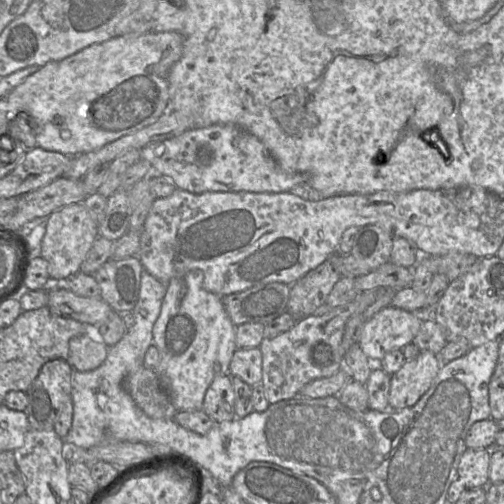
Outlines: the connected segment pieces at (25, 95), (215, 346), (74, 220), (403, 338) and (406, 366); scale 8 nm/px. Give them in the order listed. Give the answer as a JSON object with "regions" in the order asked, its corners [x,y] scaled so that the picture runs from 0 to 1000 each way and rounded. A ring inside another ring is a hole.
{"regions":[[[[290,63],[284,67],[250,67],[224,73],[200,85],[179,89],[153,105],[115,121],[95,123],[79,133],[67,147],[54,153],[42,167],[30,173],[14,190],[12,198],[26,210],[46,214],[71,242],[73,290],[95,300],[117,302],[133,310],[153,310],[163,304],[192,298],[244,270],[306,244],[337,212],[337,187],[333,147],[341,131],[359,115],[363,75],[355,65],[333,63]]],[[[385,536],[365,550],[335,556],[317,625],[304,647],[304,683],[317,700],[317,720],[308,738],[351,815],[401,813],[407,780],[425,748],[456,744],[454,724],[470,694],[470,647],[444,611],[444,587],[407,575],[401,567],[403,552],[401,538]]],[[[165,401],[131,407],[101,423],[81,482],[81,510],[95,522],[99,556],[133,556],[155,542],[192,470],[194,442]]],[[[770,607],[724,639],[708,681],[732,712],[758,714],[768,700],[788,692],[798,694],[817,681],[837,641],[839,637],[819,621]]],[[[833,696],[823,712],[804,716],[794,734],[776,746],[772,810],[794,813],[821,806],[849,776],[875,726],[877,716],[871,706],[853,696]]]]}

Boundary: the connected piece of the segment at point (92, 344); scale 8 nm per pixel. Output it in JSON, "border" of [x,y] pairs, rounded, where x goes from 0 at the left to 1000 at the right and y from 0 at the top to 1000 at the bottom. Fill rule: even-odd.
{"border":[[[165,663],[139,675],[133,716],[151,736],[183,736],[208,716],[212,702],[214,687]]]}

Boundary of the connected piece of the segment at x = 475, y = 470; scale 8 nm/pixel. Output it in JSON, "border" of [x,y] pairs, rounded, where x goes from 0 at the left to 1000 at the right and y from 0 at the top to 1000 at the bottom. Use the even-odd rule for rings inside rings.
{"border":[[[925,891],[909,925],[909,950],[927,972],[970,960],[972,909],[972,891]]]}

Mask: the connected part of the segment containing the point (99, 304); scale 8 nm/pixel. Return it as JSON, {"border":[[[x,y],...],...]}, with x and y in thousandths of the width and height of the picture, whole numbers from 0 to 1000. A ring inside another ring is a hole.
{"border":[[[131,569],[97,575],[95,611],[115,627],[141,631],[171,645],[200,641],[224,617],[200,589],[167,589]]]}

